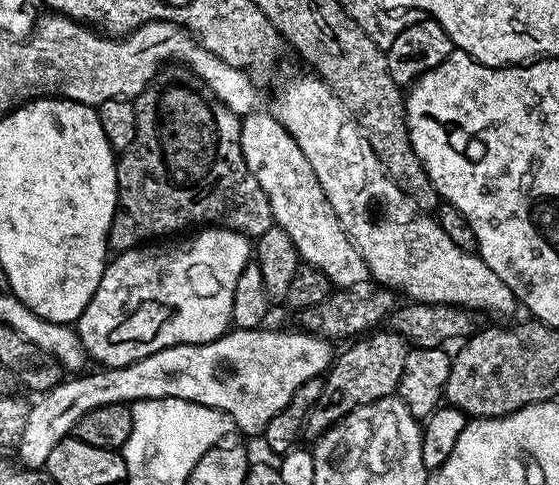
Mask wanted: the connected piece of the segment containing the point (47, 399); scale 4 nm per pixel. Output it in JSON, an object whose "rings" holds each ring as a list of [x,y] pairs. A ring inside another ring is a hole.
{"rings":[[[301,328],[294,330],[257,330],[231,329],[221,334],[216,340],[204,344],[180,344],[172,348],[164,348],[160,352],[152,352],[152,356],[144,356],[144,360],[136,360],[127,366],[111,366],[95,369],[95,374],[82,372],[45,391],[37,403],[31,405],[28,421],[24,423],[24,436],[20,436],[20,444],[16,447],[17,461],[26,468],[45,467],[52,448],[60,444],[60,440],[73,435],[76,420],[84,416],[84,412],[92,412],[92,408],[100,408],[104,404],[133,404],[140,400],[160,400],[161,398],[179,398],[207,406],[213,410],[221,410],[230,415],[230,421],[246,434],[261,435],[265,431],[268,420],[276,416],[292,400],[292,392],[304,384],[304,380],[319,377],[331,365],[331,343],[325,338],[307,334]]]}

